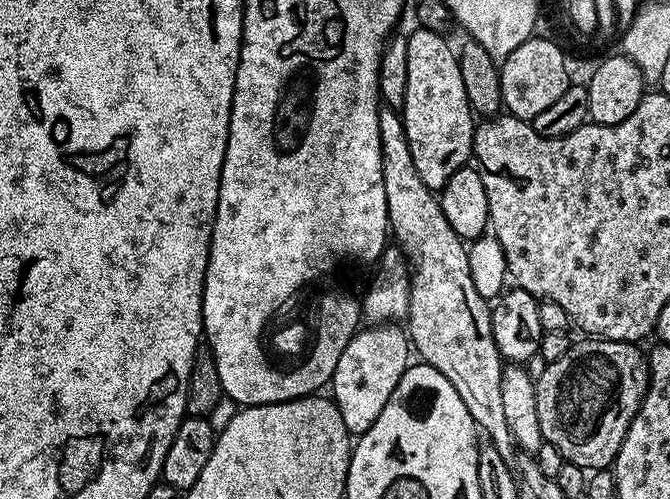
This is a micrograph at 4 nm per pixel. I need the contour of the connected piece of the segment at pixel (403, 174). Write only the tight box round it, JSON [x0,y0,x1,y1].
[379,106,518,469]

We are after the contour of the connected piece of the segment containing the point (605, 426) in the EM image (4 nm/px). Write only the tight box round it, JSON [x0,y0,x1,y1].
[535,338,648,470]

